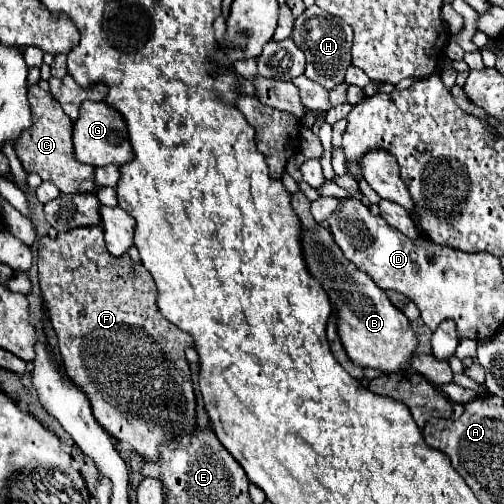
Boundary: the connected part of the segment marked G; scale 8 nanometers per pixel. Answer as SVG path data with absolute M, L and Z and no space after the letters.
M87 101L81 105L79 109L79 119L73 123L73 149L75 149L75 157L81 163L93 165L93 167L103 167L103 165L125 165L133 159L133 149L129 145L129 137L127 137L127 127L123 117L103 105L103 101L93 103Z

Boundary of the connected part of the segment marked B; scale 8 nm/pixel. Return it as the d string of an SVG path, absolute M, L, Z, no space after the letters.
M319 227L317 233L303 231L303 255L311 275L321 281L331 303L339 313L339 337L349 359L359 367L377 369L381 373L397 373L411 361L417 349L417 335L413 333L409 319L391 305L385 291L379 289L371 277L355 269L351 261L345 259L343 251L333 241L331 233L325 227Z

